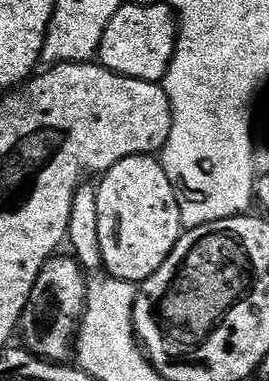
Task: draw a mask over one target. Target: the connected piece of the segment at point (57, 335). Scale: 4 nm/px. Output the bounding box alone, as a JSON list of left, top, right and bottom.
[20,256,87,364]

